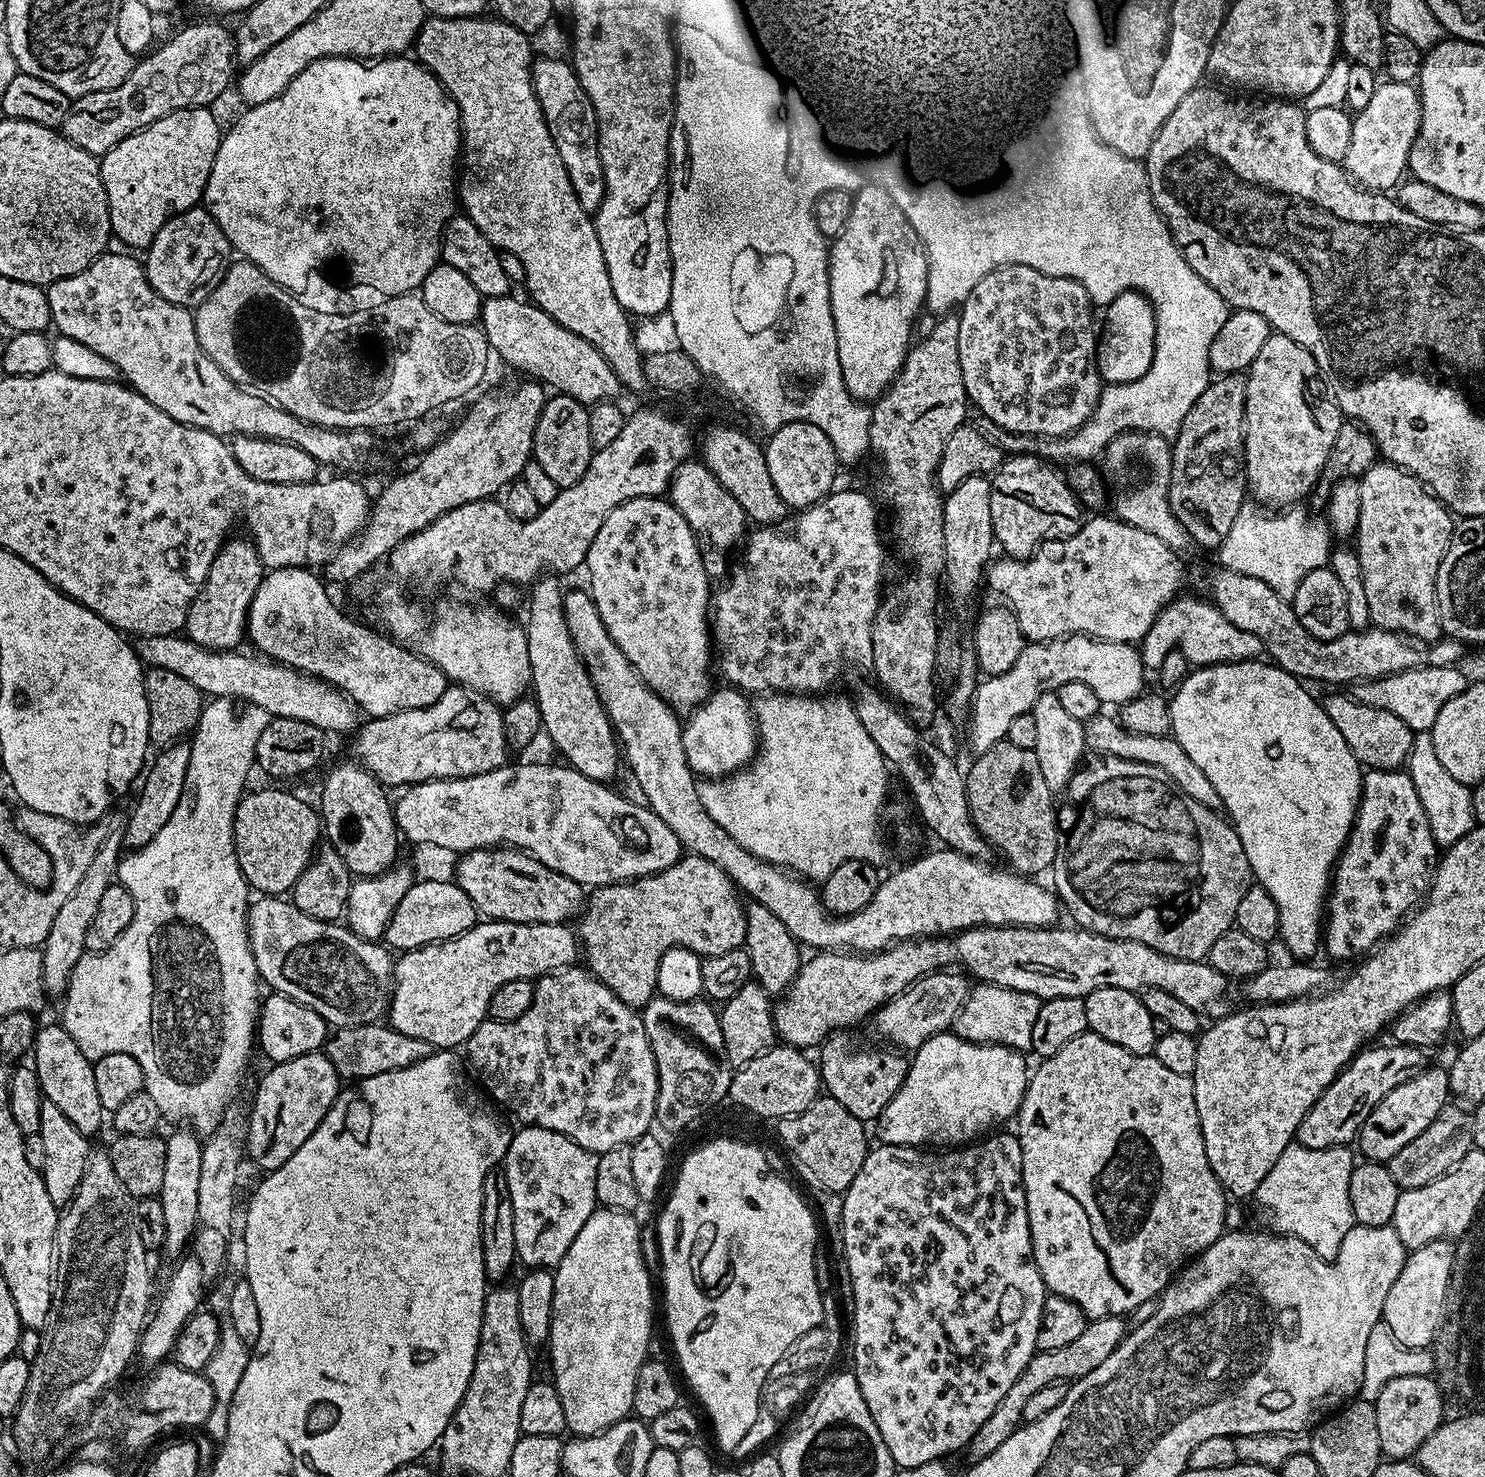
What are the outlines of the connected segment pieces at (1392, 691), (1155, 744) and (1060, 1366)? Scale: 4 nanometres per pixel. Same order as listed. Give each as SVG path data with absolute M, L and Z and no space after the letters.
M1459 667L1451 668L1411 668L1393 676L1383 676L1377 680L1366 680L1354 688L1354 699L1366 706L1374 706L1378 710L1386 710L1394 714L1394 718L1402 718L1413 733L1427 733L1434 726L1434 718L1446 702L1469 685L1468 680L1460 673Z
M1101 714L1084 724L1084 742L1091 751L1092 748L1096 751L1093 753L1120 756L1123 760L1133 760L1139 764L1154 766L1168 775L1186 794L1190 794L1190 798L1202 802L1207 808L1219 809L1221 807L1214 786L1210 786L1210 778L1206 778L1206 774L1202 774L1202 770L1194 766L1190 754L1186 754L1186 750L1182 750L1180 743L1171 735L1147 736L1127 732L1115 715Z
M1104 1316L1101 1320L1092 1320L1076 1341L1069 1342L1067 1346L1061 1346L1058 1350L1037 1352L1032 1356L1026 1370L1018 1374L1014 1386L1010 1386L1002 1402L998 1402L994 1414L990 1414L990 1418L986 1418L986 1422L982 1422L982 1426L976 1428L974 1438L966 1449L967 1455L972 1455L971 1459L977 1461L994 1454L994 1450L998 1450L998 1446L1002 1446L1002 1442L1006 1442L1006 1438L1010 1438L1010 1434L1014 1434L1016 1429L1021 1427L1022 1409L1037 1390L1042 1390L1042 1386L1050 1386L1050 1382L1059 1380L1078 1381L1086 1374L1090 1374L1090 1370L1106 1362L1106 1358L1110 1358L1110 1354L1114 1354L1116 1347L1124 1340L1126 1335L1124 1323L1125 1321L1119 1316Z

